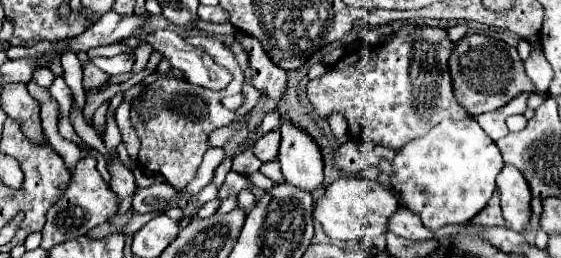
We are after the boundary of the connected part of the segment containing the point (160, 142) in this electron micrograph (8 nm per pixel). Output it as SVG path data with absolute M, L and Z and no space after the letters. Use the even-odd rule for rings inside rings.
M188 36L186 42L200 48L202 52L208 52L212 60L216 60L216 64L230 70L232 82L228 84L228 88L216 92L210 88L194 86L186 78L166 76L164 80L152 84L148 104L144 104L144 124L136 124L136 120L140 118L136 116L136 112L130 112L132 128L140 138L140 154L138 154L140 168L150 174L162 174L176 188L184 188L190 180L194 180L198 166L202 164L202 156L210 148L208 146L210 132L220 126L228 126L236 118L236 114L224 108L220 100L228 94L240 92L244 82L242 68L236 64L234 54L222 42L208 36Z

